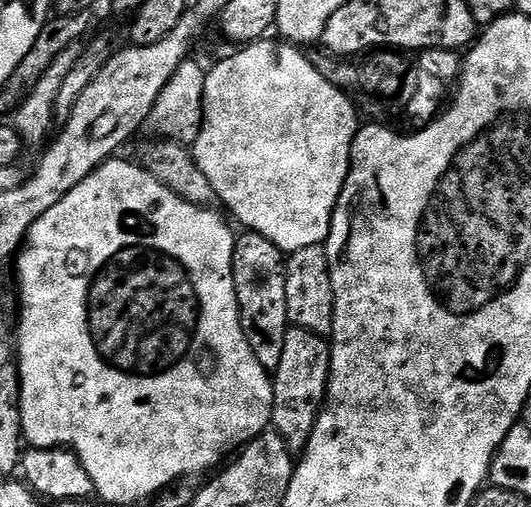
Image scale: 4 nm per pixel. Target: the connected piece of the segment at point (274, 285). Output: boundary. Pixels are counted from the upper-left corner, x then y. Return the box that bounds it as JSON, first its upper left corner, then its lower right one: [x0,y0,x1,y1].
[233,233,291,373]

